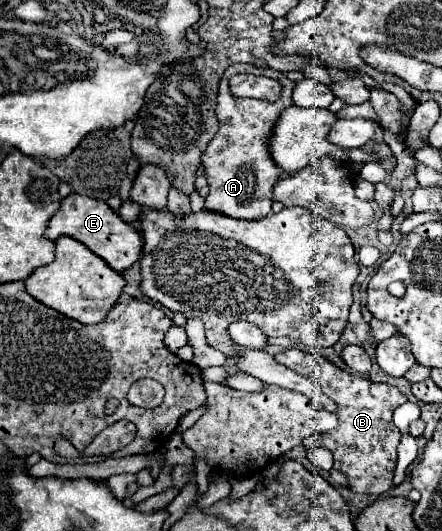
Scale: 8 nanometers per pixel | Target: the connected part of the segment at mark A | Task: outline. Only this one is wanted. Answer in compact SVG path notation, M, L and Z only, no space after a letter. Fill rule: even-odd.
M232 64L224 72L220 90L218 90L218 106L216 106L216 118L220 122L220 128L214 134L212 142L208 142L208 148L202 154L202 172L210 186L210 192L204 204L206 210L212 210L236 220L262 220L270 214L272 188L278 182L278 176L282 174L282 170L270 158L268 138L282 110L294 104L292 90L294 90L294 82L288 80L278 70L256 68L252 64ZM234 74L256 74L256 76L274 78L284 86L282 94L276 102L262 102L258 98L236 98L228 88L228 80Z

